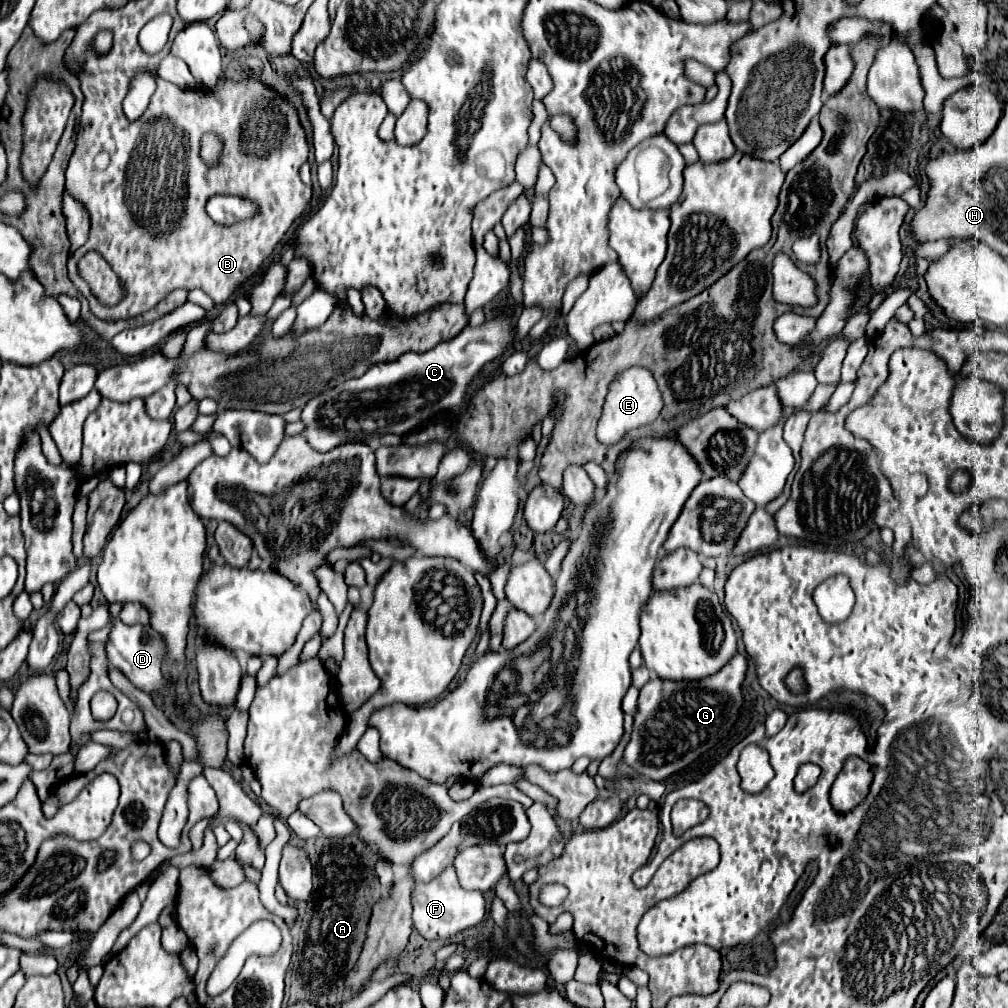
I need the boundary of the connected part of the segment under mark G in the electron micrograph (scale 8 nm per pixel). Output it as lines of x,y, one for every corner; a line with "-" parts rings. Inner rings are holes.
735,654
715,676
703,680
649,680
639,692
639,708
629,744
623,750
623,762
649,780
665,780
713,748
737,720
745,670
745,656

